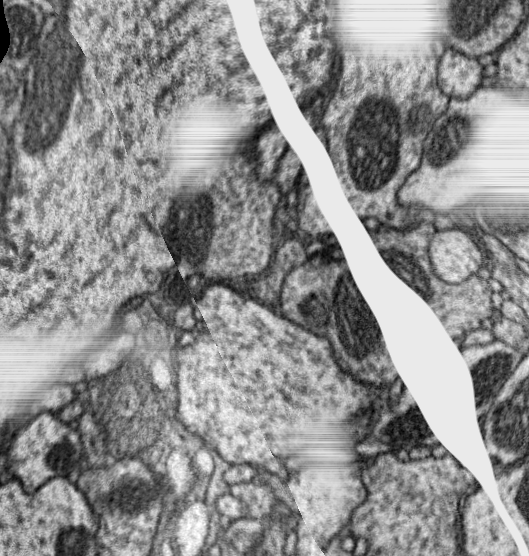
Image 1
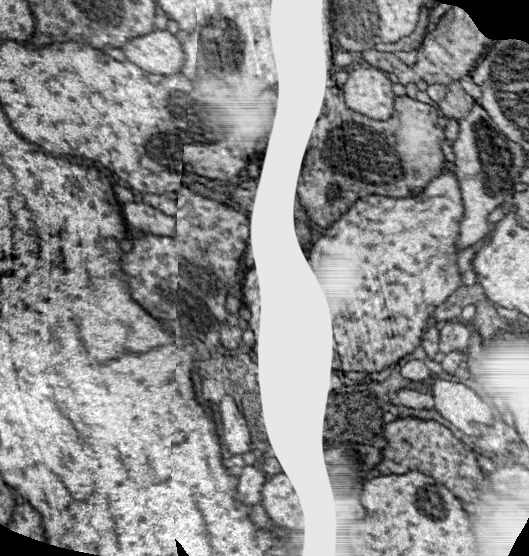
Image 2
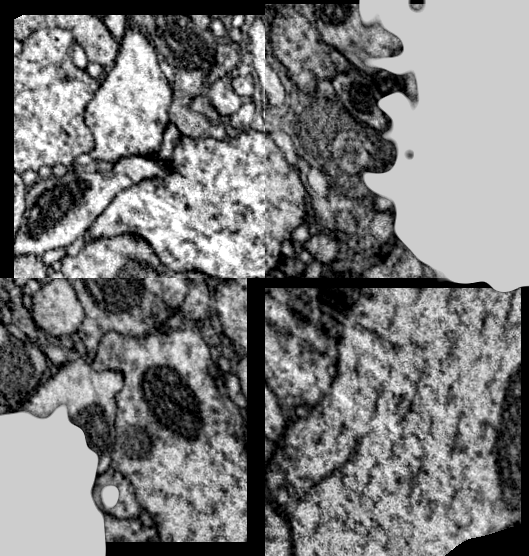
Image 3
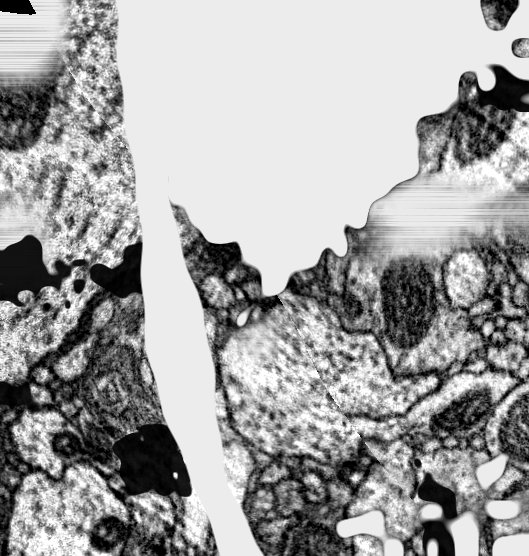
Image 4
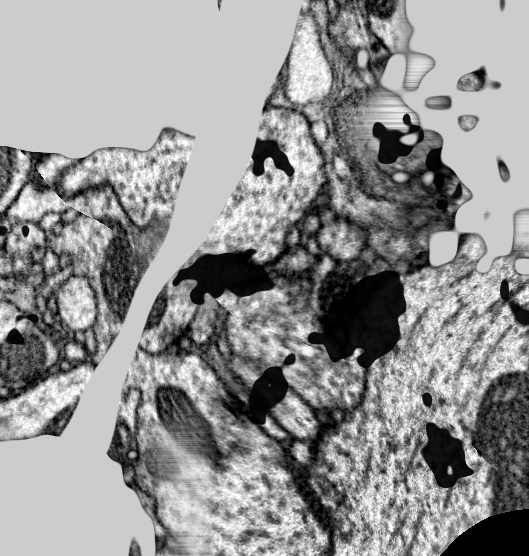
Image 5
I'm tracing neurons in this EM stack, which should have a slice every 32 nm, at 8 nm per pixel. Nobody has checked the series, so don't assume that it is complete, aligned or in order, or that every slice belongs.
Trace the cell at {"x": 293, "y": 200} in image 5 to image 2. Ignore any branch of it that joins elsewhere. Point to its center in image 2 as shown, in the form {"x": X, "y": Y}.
{"x": 370, "y": 296}

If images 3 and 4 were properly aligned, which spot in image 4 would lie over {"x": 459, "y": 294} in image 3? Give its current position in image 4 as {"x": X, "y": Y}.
{"x": 72, "y": 233}

